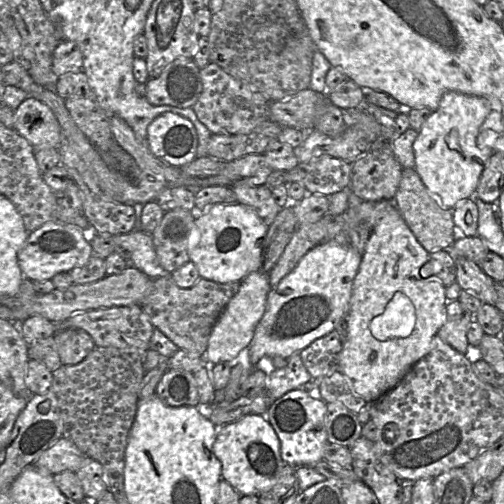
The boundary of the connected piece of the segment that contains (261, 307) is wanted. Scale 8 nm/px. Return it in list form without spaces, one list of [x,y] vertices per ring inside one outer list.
[[[255,271],[240,281],[237,293],[229,300],[212,327],[203,358],[209,365],[233,360],[238,353],[248,347],[255,328],[266,309],[267,294],[270,290],[268,275]]]

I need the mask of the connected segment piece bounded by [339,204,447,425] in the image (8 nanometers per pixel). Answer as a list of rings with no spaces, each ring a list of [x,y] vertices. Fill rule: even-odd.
[[[393,204],[392,209],[386,215],[384,215],[374,227],[370,239],[366,245],[359,270],[353,282],[349,311],[345,318],[347,322],[347,338],[343,343],[343,347],[339,355],[339,370],[349,381],[353,391],[367,402],[367,404],[357,414],[362,425],[366,424],[371,419],[370,404],[368,404],[368,402],[376,401],[383,394],[393,389],[402,380],[406,373],[420,359],[430,352],[434,337],[437,336],[438,331],[446,321],[446,286],[443,285],[437,274],[433,274],[427,278],[423,278],[420,275],[420,268],[429,260],[428,255],[429,252],[419,243],[413,232],[406,224],[398,208]]]

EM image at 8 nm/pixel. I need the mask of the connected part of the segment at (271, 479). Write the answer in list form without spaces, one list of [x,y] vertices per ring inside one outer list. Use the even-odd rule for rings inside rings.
[[[248,414],[221,426],[217,431],[213,452],[221,462],[222,479],[231,484],[240,495],[259,495],[271,489],[279,481],[286,466],[281,458],[277,434],[259,414]]]

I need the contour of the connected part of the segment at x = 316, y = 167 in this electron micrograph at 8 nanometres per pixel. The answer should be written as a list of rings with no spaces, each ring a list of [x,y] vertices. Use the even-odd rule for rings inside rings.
[[[322,155],[284,171],[284,183],[297,182],[309,193],[330,195],[348,187],[352,164],[330,155]]]

